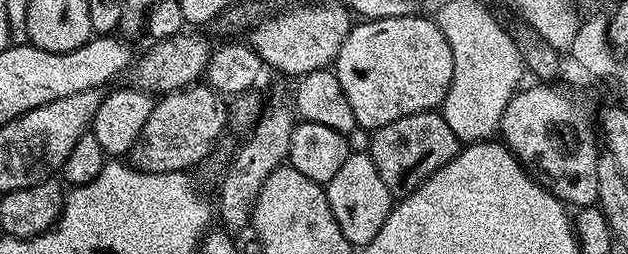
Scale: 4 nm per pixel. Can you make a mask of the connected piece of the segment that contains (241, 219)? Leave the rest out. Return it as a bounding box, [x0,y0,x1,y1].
[217,100,297,234]

